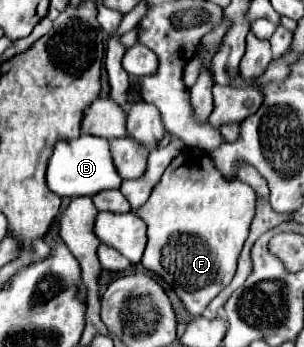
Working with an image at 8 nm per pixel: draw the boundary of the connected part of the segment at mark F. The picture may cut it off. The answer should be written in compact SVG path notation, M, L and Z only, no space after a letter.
M183 148L167 166L161 180L153 186L149 200L137 210L141 218L145 218L147 224L147 248L143 254L143 266L149 272L155 272L161 276L175 294L183 300L185 308L191 314L201 314L209 302L231 282L235 268L237 268L237 256L241 252L241 246L249 234L251 220L255 216L255 190L239 180L225 180L219 170L215 170L213 160L209 158L209 152L197 150L197 148Z

